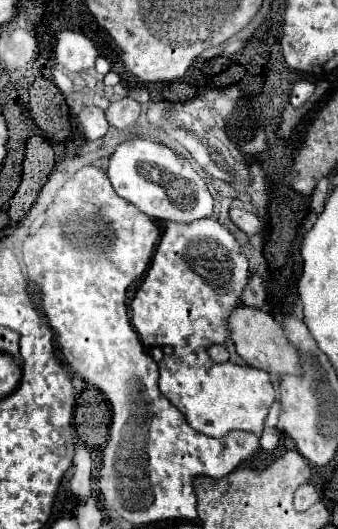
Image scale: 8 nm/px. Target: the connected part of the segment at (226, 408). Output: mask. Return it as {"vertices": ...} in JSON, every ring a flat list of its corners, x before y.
{"vertices":[[215,217,199,219,193,223,167,223,163,237,157,245,157,251,153,255,151,267,145,275,145,281,139,287,135,299,131,301,131,323,139,333,143,345,147,347,169,345,175,349,175,355,165,355,159,363,161,393,169,401,173,401,173,405,183,413,183,417,195,431,207,437,223,437,229,431,247,431,261,437,265,415,271,403,275,401,275,391,269,373,249,365,235,365,231,361,213,363,213,359,207,355,207,349,213,343,227,343,229,339,227,319,241,305,241,293,247,285,247,279,249,279,249,261,241,251,241,243]]}

